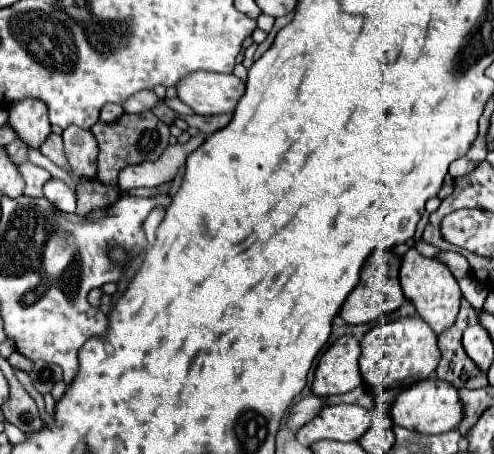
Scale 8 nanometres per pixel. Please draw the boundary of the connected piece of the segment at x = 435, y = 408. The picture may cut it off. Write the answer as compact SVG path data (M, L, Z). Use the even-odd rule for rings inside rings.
M430 376L426 380L418 380L410 386L402 388L402 394L392 402L388 416L392 418L394 424L406 428L406 430L416 430L420 434L442 434L448 430L458 428L462 422L462 402L458 398L458 390L450 386L448 382L442 382L436 376Z

